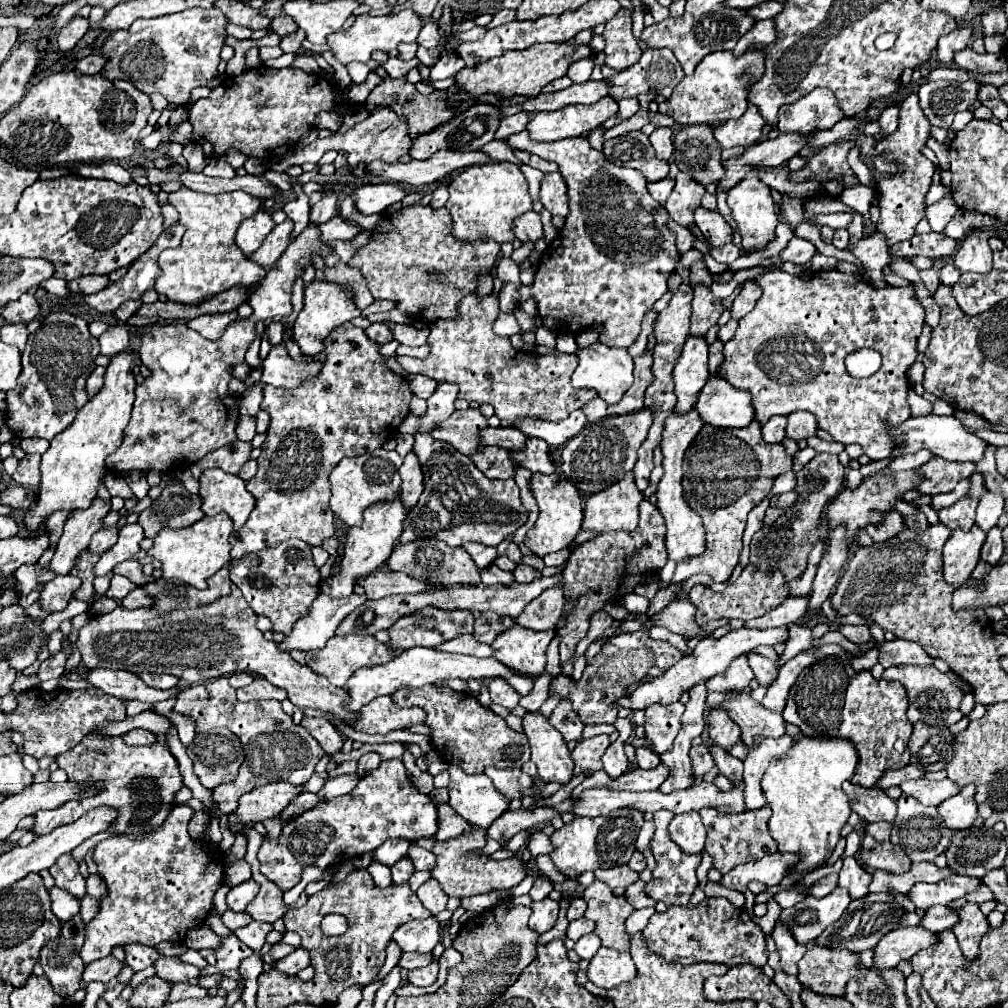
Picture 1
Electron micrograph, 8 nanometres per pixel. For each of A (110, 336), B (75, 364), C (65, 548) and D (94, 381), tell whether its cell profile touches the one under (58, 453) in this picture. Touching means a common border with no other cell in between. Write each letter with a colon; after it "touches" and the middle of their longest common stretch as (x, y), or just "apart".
A: touches (120, 351)
B: touches (72, 420)
C: touches (85, 507)
D: touches (102, 384)

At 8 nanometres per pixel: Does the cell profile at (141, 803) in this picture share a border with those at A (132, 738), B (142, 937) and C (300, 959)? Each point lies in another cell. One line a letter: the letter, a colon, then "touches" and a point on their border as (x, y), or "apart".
A: touches (135, 745)
B: touches (148, 831)
C: apart

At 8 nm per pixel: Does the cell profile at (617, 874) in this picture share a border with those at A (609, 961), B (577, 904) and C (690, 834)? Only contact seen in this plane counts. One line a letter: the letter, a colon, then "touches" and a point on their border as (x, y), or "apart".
A: apart
B: apart
C: apart

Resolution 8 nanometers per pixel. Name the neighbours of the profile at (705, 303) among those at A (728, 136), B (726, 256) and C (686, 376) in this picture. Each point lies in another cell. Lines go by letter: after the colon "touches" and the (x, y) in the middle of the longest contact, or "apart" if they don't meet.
A: apart
B: apart
C: touches (698, 334)

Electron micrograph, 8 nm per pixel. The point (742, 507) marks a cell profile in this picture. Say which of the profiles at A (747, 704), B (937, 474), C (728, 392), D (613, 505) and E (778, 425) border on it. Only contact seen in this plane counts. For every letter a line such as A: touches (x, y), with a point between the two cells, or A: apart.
A: apart
B: apart
C: touches (729, 427)
D: apart
E: touches (765, 439)

